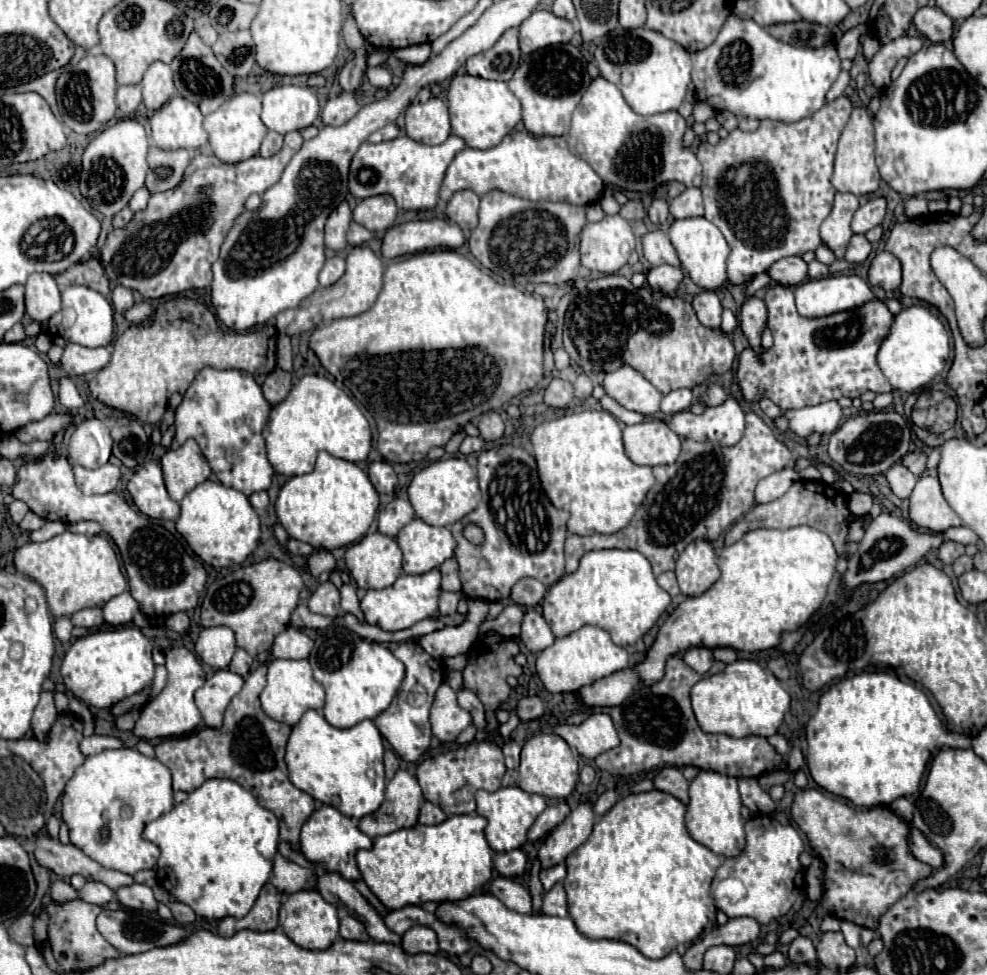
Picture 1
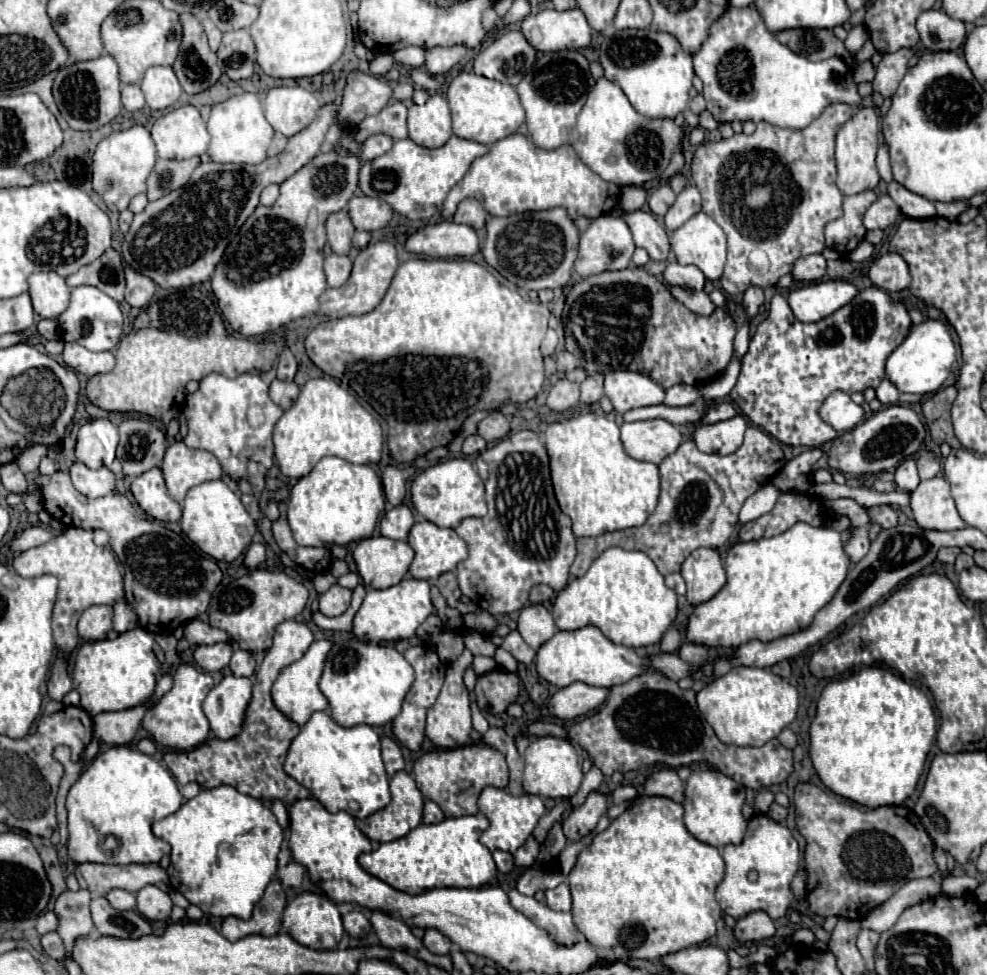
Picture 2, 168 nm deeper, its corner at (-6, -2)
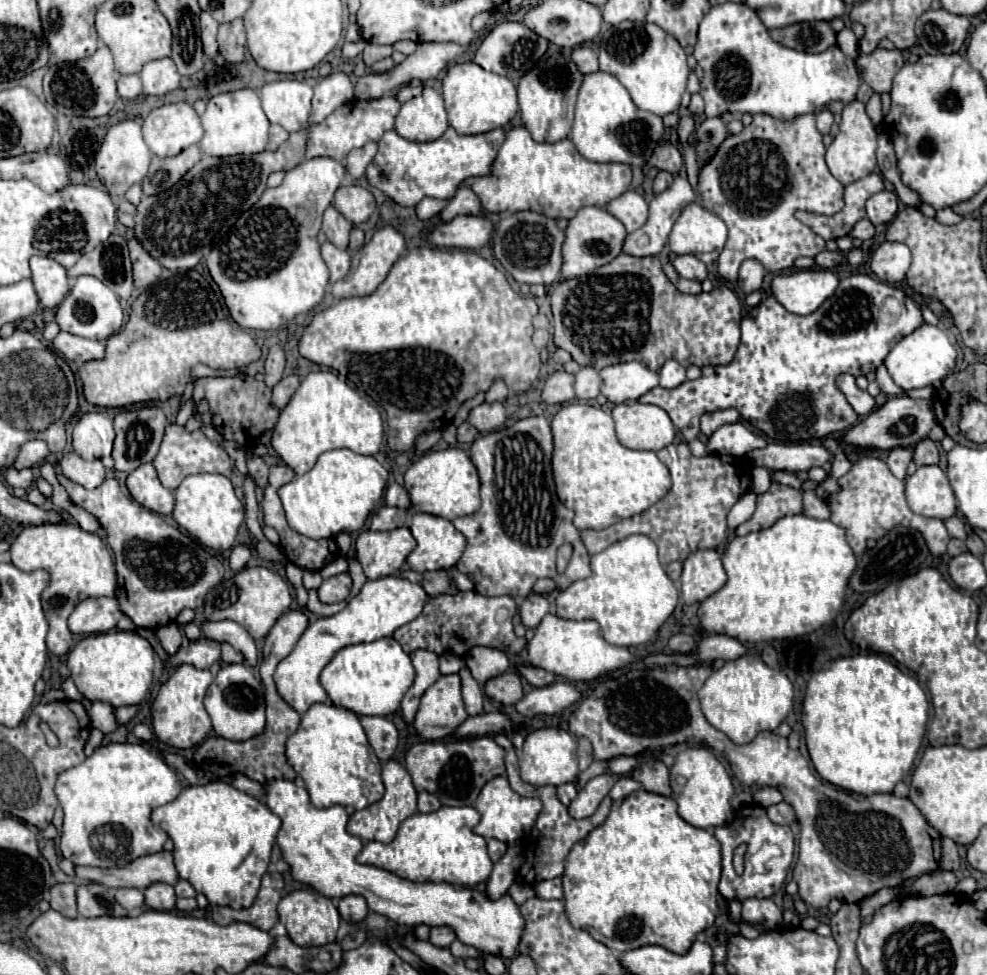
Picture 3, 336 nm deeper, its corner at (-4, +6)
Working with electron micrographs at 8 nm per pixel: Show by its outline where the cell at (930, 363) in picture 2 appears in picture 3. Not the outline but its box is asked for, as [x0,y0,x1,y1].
[885,322,957,390]

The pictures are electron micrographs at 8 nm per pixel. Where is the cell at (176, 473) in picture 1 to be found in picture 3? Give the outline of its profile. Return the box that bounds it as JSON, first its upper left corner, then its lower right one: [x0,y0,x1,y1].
[153,424,231,490]

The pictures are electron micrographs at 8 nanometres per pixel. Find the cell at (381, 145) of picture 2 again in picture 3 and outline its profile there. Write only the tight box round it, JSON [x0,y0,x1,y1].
[347,142,377,178]

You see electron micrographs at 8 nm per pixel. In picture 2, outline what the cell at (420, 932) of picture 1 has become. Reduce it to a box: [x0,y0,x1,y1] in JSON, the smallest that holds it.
[423,928,451,954]

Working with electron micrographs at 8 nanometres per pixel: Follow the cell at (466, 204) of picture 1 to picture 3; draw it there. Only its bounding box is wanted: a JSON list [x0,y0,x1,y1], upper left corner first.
[441,186,481,222]

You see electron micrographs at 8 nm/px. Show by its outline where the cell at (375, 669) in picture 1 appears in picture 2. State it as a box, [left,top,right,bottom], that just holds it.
[319,632,415,728]

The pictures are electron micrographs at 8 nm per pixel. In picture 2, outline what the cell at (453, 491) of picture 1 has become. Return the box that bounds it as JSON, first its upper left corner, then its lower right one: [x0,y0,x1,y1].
[411,458,487,528]

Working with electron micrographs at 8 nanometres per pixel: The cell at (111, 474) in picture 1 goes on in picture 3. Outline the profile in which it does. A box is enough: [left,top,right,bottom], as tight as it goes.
[61,452,105,490]

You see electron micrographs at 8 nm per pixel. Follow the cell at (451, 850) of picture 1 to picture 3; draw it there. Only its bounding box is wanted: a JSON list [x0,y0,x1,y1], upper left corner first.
[357,806,493,886]

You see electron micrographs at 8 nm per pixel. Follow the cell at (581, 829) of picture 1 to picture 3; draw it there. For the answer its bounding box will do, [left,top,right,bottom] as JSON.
[569,774,615,820]

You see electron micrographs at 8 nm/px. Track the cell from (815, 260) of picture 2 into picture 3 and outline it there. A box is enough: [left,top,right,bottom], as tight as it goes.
[815,250,845,270]

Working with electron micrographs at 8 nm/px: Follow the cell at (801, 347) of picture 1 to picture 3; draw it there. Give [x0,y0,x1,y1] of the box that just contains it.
[639,274,921,442]

